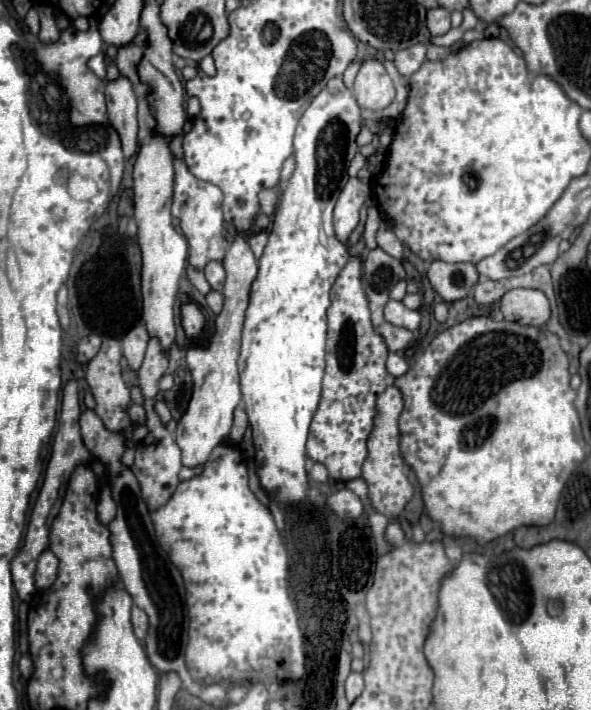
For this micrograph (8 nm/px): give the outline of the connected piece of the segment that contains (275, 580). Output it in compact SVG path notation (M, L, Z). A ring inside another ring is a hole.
M220 444L210 458L206 460L206 468L202 472L202 476L194 476L188 482L178 484L174 496L160 508L150 512L150 518L154 522L154 530L156 536L160 540L160 546L164 548L164 552L168 552L168 558L172 560L172 564L176 564L176 568L180 570L180 574L184 576L184 586L186 586L186 604L188 604L188 612L190 612L190 640L188 640L188 648L186 648L186 666L188 672L192 674L192 678L200 684L220 684L224 688L236 686L238 682L286 682L286 680L298 680L306 670L304 670L304 634L298 626L298 614L296 614L296 604L288 594L288 556L286 556L286 548L282 544L282 538L276 530L274 518L272 514L256 500L256 496L250 492L248 488L248 472L244 466L244 458L238 450L234 450L232 444Z

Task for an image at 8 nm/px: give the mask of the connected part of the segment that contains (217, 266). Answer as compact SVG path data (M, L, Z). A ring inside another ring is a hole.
M210 262L210 264L204 268L204 274L206 274L206 280L210 282L212 290L222 292L224 280L226 280L226 272L224 272L222 264L220 264L220 262Z

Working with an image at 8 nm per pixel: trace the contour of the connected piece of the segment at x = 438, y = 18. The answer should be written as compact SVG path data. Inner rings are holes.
M446 8L428 10L428 30L432 36L442 36L450 30L450 12Z

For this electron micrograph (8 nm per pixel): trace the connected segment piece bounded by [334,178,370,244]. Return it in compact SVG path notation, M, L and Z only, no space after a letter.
M350 178L344 186L336 208L334 208L334 230L336 238L346 244L352 230L358 226L360 220L360 208L364 204L364 198L368 196L368 186L362 184L358 178Z

